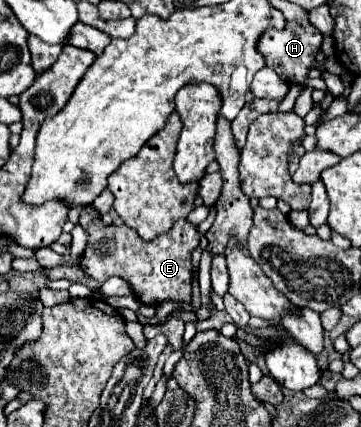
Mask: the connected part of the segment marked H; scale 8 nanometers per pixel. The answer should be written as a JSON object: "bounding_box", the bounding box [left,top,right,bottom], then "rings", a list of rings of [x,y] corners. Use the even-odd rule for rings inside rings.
{"bounding_box":[257,20,323,86],"rings":[[[287,20],[283,30],[269,28],[261,34],[261,40],[257,40],[257,50],[261,56],[265,56],[265,66],[273,68],[281,80],[285,80],[289,86],[291,84],[303,84],[307,80],[307,74],[311,66],[315,64],[315,56],[319,52],[323,34],[311,26],[309,20]]]}

